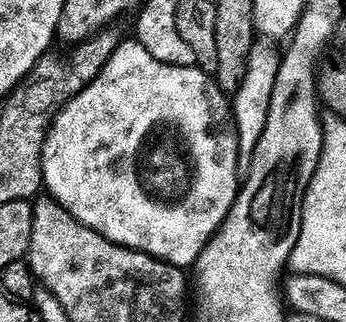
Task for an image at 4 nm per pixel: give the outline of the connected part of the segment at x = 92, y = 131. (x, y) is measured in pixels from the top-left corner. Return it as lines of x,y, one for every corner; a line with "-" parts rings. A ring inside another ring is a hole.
122,42
111,54
110,60
104,64
102,72
87,83
82,91
67,104
70,105
67,108
63,107
54,117
54,123
50,125
50,131
46,134
46,145
42,151
42,179
49,195
62,207
67,208
81,224
88,226
93,232
99,232
104,239
111,240
114,244
122,244
126,248
132,248
135,252
155,256
157,260
164,260
176,268
189,269
189,264
191,267
197,261
214,233
222,227
222,223
226,220
226,215
230,213
230,207
234,205
234,200
240,191
238,125
234,123
231,97
222,91
217,79
211,73
204,72
197,66
181,68
180,66
168,66
164,62
156,62
156,58
152,58
152,54
148,54
148,50
144,50
142,44
-
136,126
142,126
142,129
135,134
134,141
129,144
128,136
133,134
-
171,194
182,194
182,201
177,204

